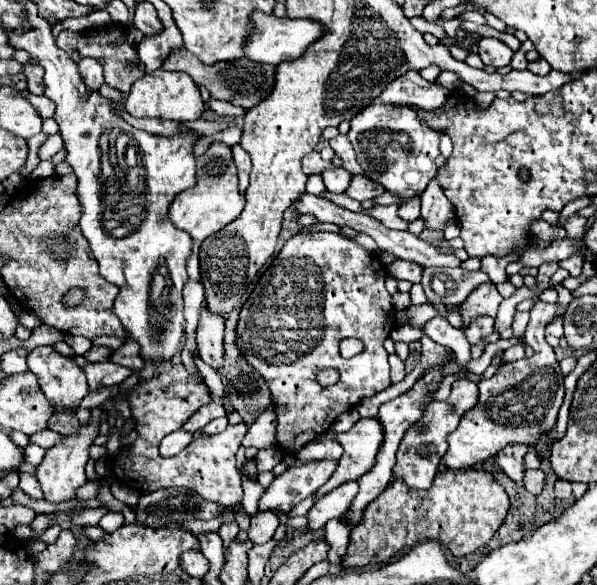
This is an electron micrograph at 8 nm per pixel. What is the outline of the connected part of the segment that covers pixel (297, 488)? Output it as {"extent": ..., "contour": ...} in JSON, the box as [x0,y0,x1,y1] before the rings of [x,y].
{"extent":[259,461,337,513],"contour":[[[311,461],[287,469],[283,475],[275,477],[273,485],[259,501],[259,511],[289,513],[305,497],[313,495],[335,471],[337,461]]]}

